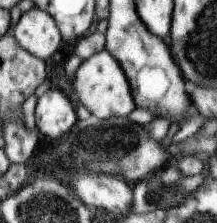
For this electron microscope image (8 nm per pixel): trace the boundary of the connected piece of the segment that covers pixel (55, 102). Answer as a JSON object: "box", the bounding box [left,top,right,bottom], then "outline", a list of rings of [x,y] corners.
{"box":[35,86,77,141],"outline":[[[54,86],[37,100],[35,126],[46,138],[57,141],[76,124],[77,115],[71,100]]]}

